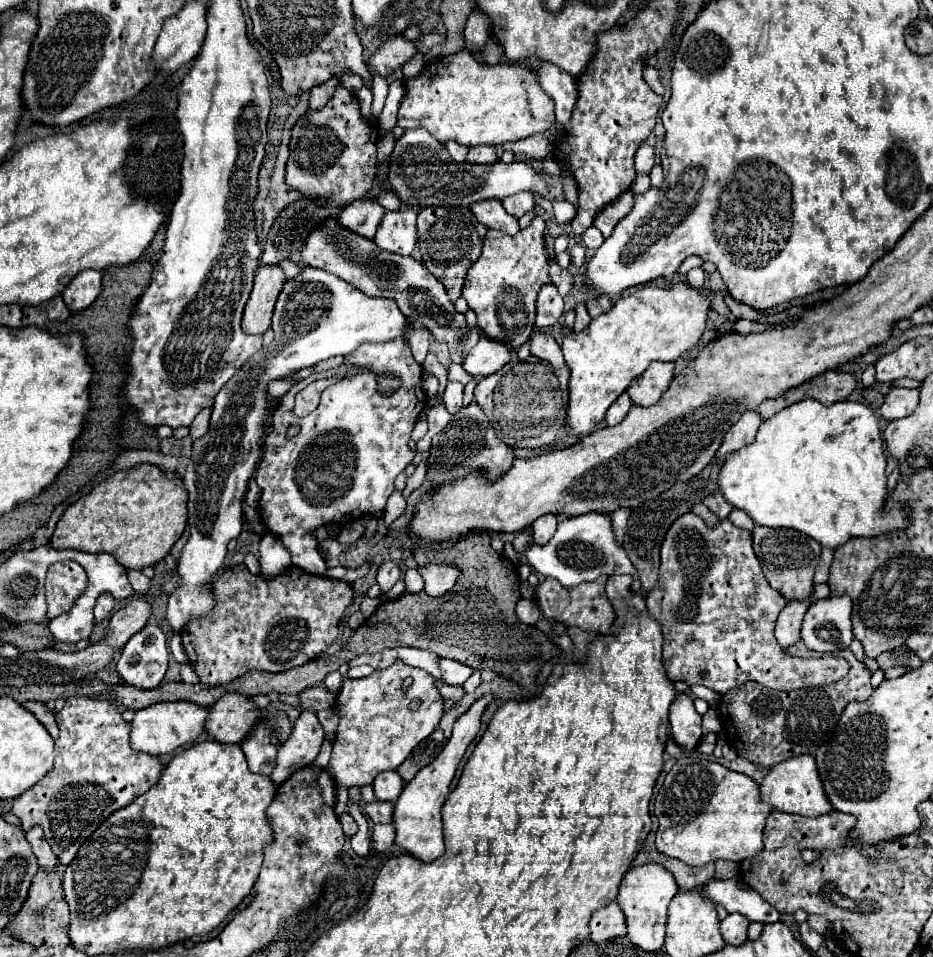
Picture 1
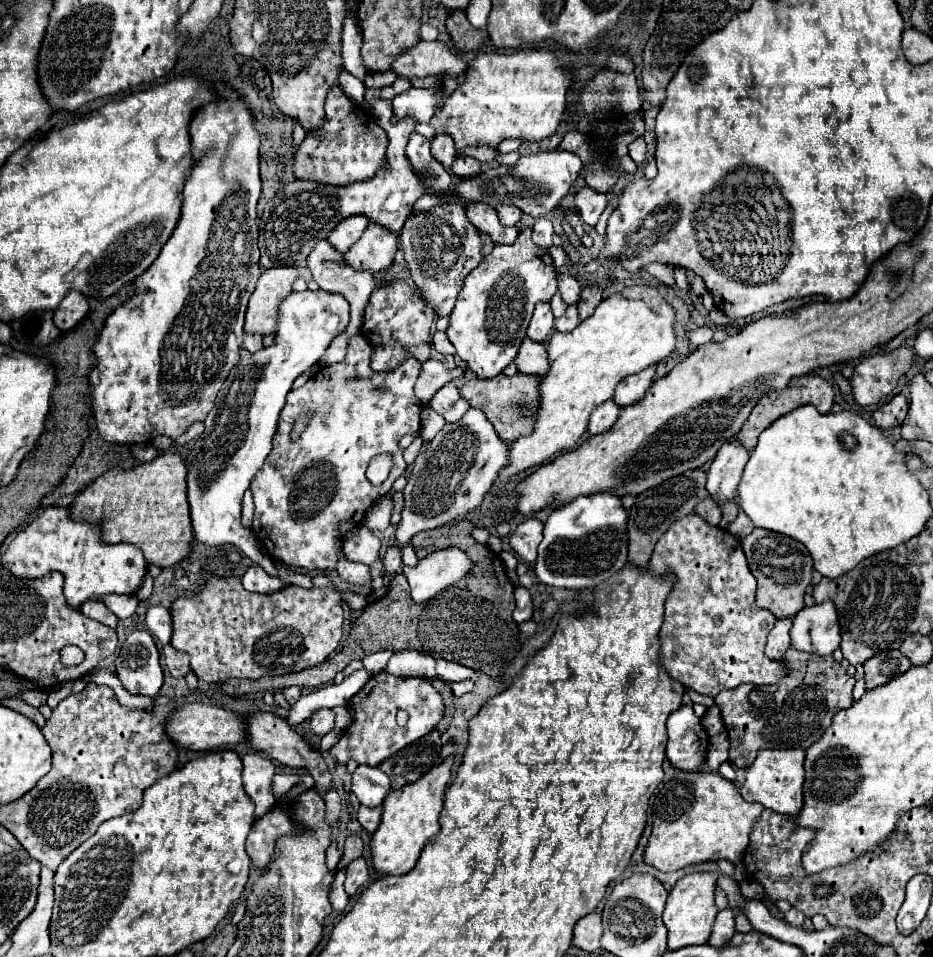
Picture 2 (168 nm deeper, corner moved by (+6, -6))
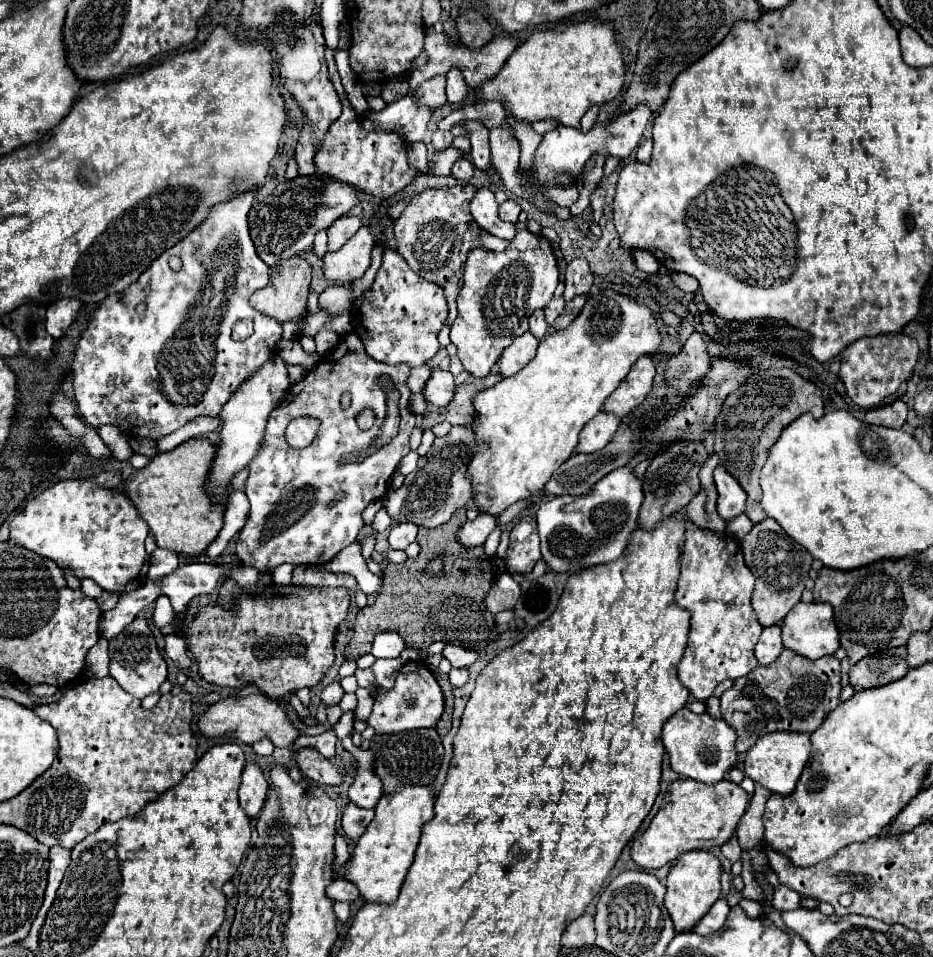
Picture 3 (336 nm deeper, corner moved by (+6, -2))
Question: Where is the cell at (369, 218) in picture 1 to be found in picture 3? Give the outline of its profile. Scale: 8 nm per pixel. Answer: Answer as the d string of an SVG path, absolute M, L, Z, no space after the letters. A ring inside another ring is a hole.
M339 217L331 227L329 227L329 243L327 251L337 251L341 249L361 227L359 217Z

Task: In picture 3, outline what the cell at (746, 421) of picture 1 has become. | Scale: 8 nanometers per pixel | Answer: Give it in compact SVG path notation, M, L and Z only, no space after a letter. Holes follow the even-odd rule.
M721 465L713 475L719 491L717 513L725 523L729 523L745 511L745 491L741 489L741 485L737 485L737 481L733 481L733 477L729 477L729 473L725 473L725 469L721 469Z

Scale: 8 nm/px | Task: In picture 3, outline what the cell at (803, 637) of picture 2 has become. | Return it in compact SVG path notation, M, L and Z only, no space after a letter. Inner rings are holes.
M799 603L795 605L785 619L781 621L781 633L783 633L783 645L791 649L797 655L803 655L807 659L819 659L825 655L833 655L839 649L839 633L833 619L833 607L829 603Z

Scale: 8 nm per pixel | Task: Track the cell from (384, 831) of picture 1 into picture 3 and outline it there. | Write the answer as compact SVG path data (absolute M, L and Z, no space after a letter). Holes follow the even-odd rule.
M337 879L327 887L327 897L333 899L333 901L351 903L351 901L355 901L359 897L359 891L357 891L357 887L353 883L349 883L345 879Z

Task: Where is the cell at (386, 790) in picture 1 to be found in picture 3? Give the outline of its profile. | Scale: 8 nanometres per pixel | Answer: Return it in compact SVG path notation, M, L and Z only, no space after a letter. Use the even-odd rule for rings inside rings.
M351 735L342 739L342 745L345 750L359 761L359 769L357 769L355 781L349 787L349 801L355 803L357 807L373 809L377 805L377 801L381 799L381 795L383 795L381 781L377 781L377 775L373 773L373 767L369 765L369 761L373 761L373 759L369 757L367 751L363 751L363 749L356 747L352 743Z

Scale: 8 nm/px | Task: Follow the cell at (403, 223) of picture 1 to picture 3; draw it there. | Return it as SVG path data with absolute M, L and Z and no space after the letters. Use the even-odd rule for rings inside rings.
M361 227L355 237L351 237L339 251L327 253L323 257L323 273L331 283L353 283L363 277L371 265L371 251L375 237L369 227Z

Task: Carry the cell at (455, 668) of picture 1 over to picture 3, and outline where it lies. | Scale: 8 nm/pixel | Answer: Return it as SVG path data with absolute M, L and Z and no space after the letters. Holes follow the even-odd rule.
M447 645L445 649L443 649L443 655L445 655L445 659L449 659L449 663L453 665L453 667L469 667L469 665L473 665L475 661L477 661L477 651L475 649L467 649L467 647L463 647L463 645Z

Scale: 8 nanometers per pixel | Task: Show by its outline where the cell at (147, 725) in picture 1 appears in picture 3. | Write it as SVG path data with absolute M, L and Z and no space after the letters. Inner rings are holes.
M247 695L247 697L227 697L211 705L195 725L197 733L203 737L229 737L239 739L247 745L267 737L275 747L291 747L293 741L301 735L299 729L291 723L287 711L277 701L271 701L265 695Z

